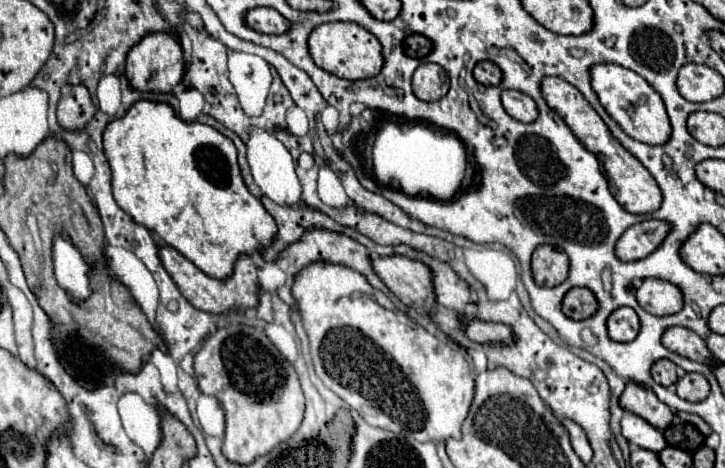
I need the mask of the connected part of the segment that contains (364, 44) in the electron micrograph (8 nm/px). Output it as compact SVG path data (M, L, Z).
M321 23L309 35L309 53L317 67L355 81L355 79L369 79L381 71L383 55L379 41L357 23Z

